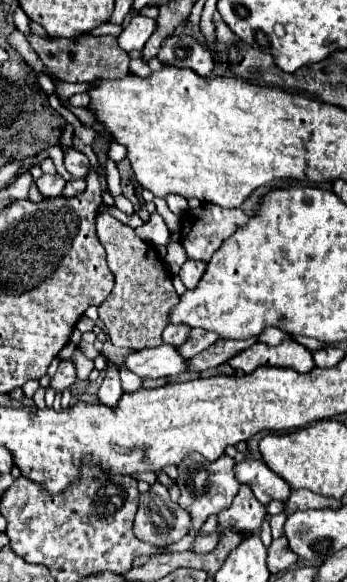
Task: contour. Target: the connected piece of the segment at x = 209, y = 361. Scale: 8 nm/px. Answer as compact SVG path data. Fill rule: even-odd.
M246 338L246 340L218 340L216 344L212 344L210 348L206 348L206 352L200 352L198 356L190 358L190 372L202 372L208 368L216 368L224 362L228 362L232 356L236 356L238 352L250 348L256 342L256 338Z

